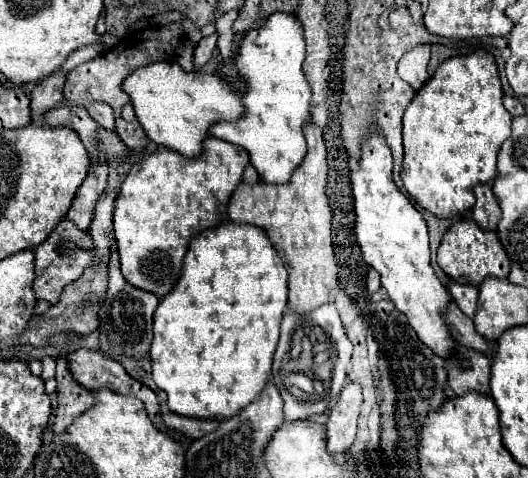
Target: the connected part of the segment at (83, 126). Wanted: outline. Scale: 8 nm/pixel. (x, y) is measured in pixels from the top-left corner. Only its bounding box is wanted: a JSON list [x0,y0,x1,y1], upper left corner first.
[44,102,98,164]

